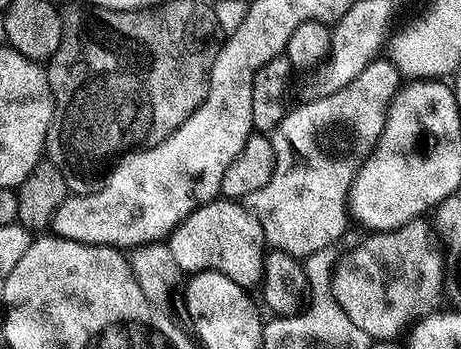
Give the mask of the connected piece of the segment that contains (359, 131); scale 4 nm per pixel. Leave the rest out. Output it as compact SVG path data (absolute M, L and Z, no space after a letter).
M372 60L366 65L366 70L352 80L352 84L344 84L331 94L322 94L303 106L287 109L284 120L269 135L274 149L274 171L272 180L264 184L256 192L252 192L244 200L244 205L260 220L260 228L264 228L267 243L273 249L282 250L292 257L305 260L310 254L320 252L335 245L334 241L346 230L348 222L348 203L350 189L358 169L366 158L374 151L378 137L386 123L386 113L390 101L398 93L400 75L394 63L389 60Z

